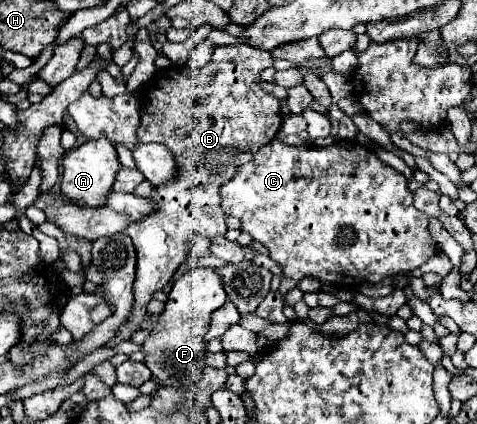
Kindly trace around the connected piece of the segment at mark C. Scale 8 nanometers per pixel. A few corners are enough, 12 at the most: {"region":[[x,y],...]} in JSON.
{"region":[[269,142],[221,206],[303,278],[377,284],[437,252],[361,144]]}

